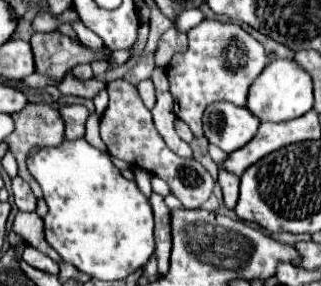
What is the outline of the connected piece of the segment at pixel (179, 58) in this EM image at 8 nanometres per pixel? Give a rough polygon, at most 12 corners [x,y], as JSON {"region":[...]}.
{"region":[[202,21],[168,63],[174,113],[202,137],[214,101],[246,105],[264,45]]}

